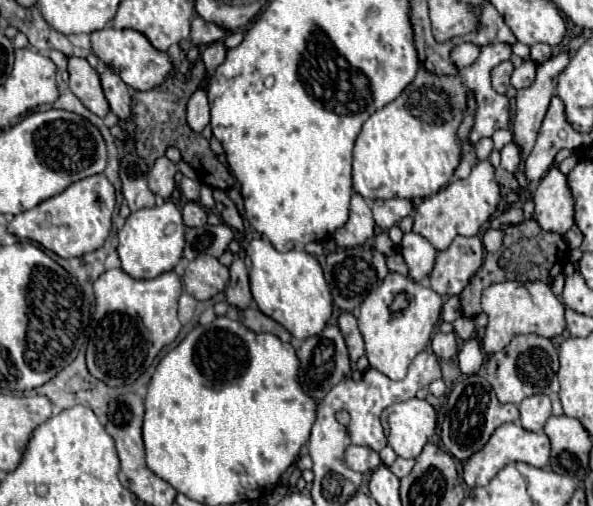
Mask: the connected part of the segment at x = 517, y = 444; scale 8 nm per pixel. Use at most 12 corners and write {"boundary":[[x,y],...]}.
{"boundary":[[501,424],[463,462],[469,488],[487,486],[509,462],[545,468],[549,440]]}

